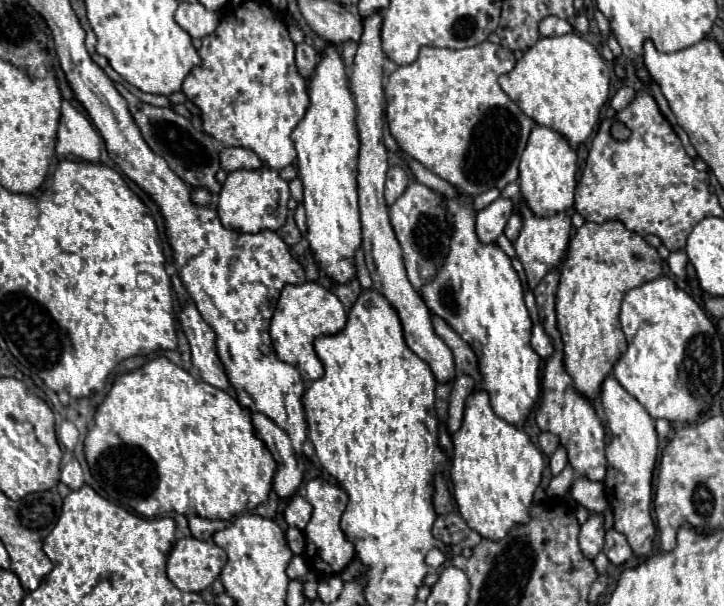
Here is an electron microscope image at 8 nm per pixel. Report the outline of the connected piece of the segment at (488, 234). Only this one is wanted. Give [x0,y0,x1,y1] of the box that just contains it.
[476,199,514,243]

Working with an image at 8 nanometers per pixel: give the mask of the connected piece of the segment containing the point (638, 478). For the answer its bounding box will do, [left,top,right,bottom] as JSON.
[600,375,658,555]

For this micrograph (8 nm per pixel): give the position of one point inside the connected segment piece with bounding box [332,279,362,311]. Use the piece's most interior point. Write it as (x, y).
(348, 293)

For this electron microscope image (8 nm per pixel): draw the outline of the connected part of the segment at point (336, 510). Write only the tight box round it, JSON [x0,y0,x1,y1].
[304,477,354,575]

